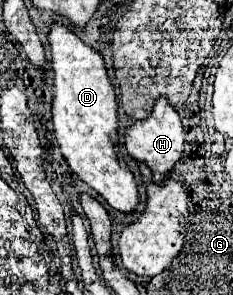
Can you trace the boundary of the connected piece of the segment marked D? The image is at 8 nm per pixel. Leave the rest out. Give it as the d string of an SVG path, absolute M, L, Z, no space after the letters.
M53 24L51 32L49 32L49 44L51 44L51 66L53 66L53 126L55 126L55 134L57 134L57 142L61 148L63 158L67 160L67 164L71 166L71 170L87 184L91 186L97 194L103 196L103 200L119 212L133 212L139 204L139 188L137 182L131 174L131 170L125 166L125 162L121 162L119 154L117 154L117 144L119 144L119 118L117 118L117 96L115 90L111 86L111 80L107 76L105 70L105 62L101 58L99 52L95 52L93 48L89 48L77 34L69 32L65 26L61 24Z

